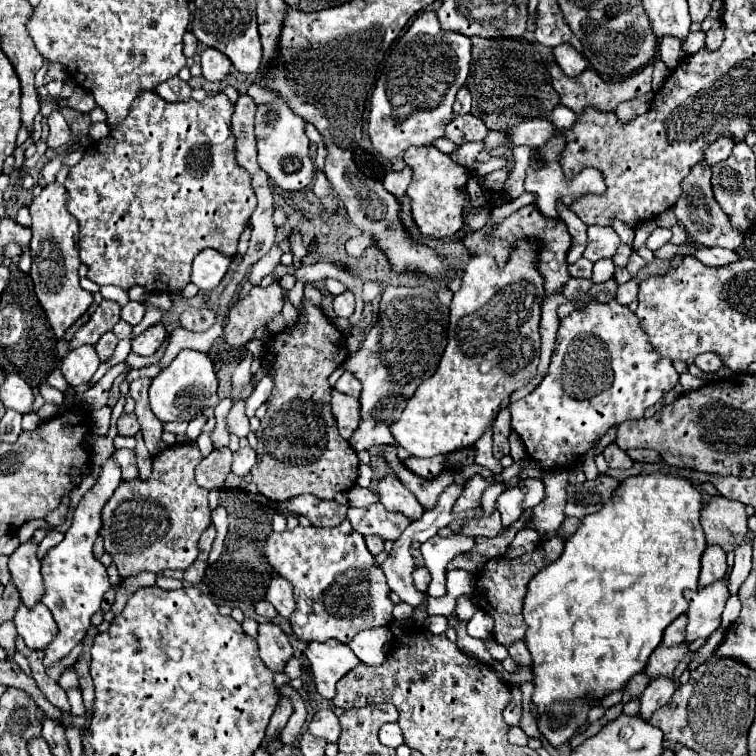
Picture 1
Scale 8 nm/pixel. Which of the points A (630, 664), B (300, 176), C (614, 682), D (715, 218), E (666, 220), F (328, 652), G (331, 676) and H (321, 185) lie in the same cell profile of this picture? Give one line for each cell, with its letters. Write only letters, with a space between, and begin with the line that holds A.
A C
B
D
E
F G
H

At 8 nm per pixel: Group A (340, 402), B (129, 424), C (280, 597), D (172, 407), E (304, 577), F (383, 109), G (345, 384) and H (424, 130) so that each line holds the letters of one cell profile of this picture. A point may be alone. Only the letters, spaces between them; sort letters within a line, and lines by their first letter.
A
B
C
D
E
F H
G

